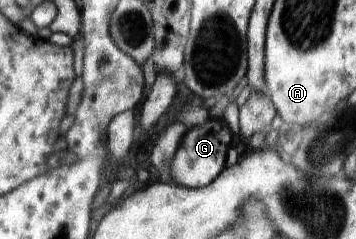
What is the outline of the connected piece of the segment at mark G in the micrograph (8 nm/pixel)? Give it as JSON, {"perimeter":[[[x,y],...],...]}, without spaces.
{"perimeter":[[[209,117],[201,126],[187,129],[182,144],[171,160],[168,173],[172,182],[186,188],[202,188],[209,185],[223,171],[223,163],[225,163],[225,155],[227,155],[229,145],[231,145],[231,131],[229,131],[224,119]]]}

